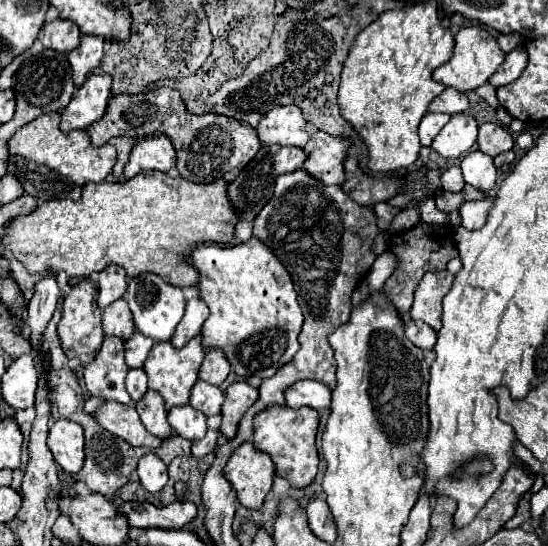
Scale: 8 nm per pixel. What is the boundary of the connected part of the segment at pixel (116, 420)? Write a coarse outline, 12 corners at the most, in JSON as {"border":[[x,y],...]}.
{"border":[[105,401],[93,417],[133,447],[159,447],[133,405]]}

